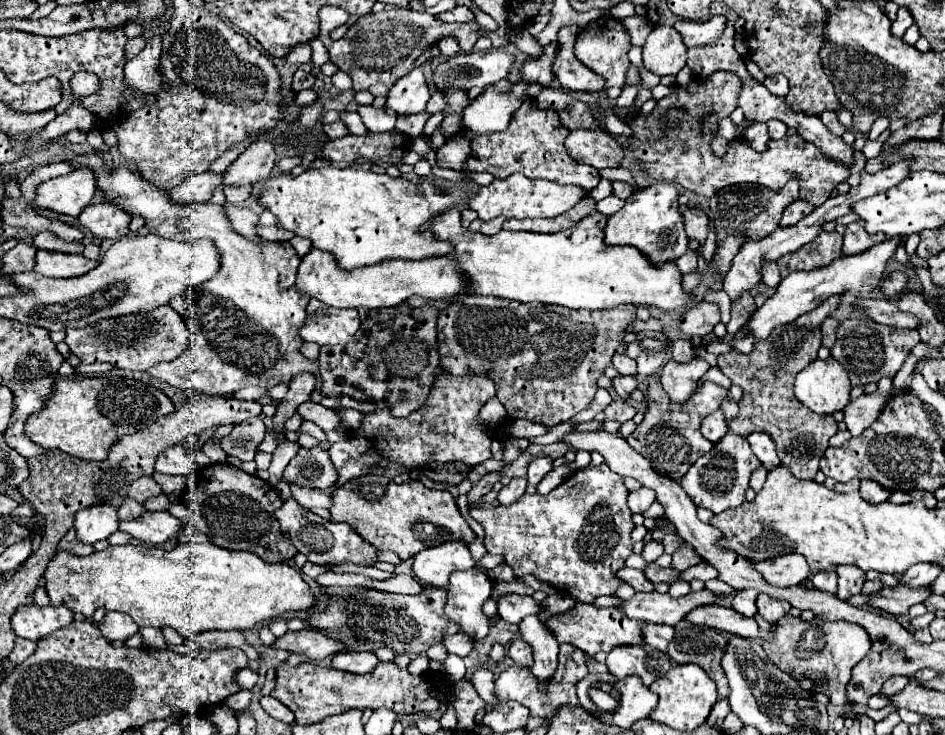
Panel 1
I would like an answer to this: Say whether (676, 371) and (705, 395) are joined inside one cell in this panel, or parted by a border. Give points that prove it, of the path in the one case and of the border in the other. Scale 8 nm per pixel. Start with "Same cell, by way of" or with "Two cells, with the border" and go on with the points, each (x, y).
Two cells, with the border (658, 377), (666, 394), (674, 402), (685, 402), (698, 386)

